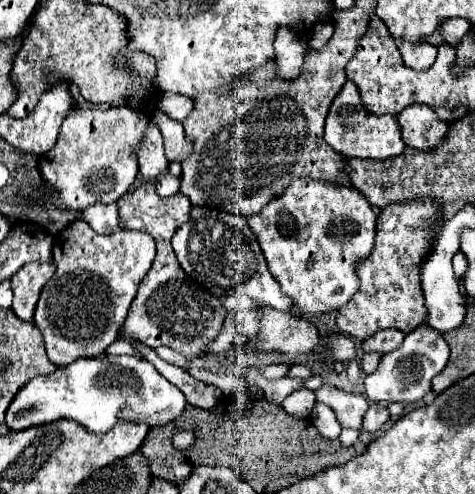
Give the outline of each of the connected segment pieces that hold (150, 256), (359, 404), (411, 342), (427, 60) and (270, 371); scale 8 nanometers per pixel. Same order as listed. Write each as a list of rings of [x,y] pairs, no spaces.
[[[82,220],[72,222],[54,236],[52,260],[56,274],[46,282],[34,324],[44,336],[46,354],[56,366],[68,366],[78,358],[102,356],[118,338],[120,324],[126,320],[140,280],[148,274],[156,254],[154,238],[146,232],[96,234]]]
[[[328,384],[314,390],[314,394],[316,402],[322,402],[336,412],[336,418],[344,428],[354,428],[354,430],[362,428],[362,414],[366,414],[370,406],[370,402],[364,396],[348,394]]]
[[[428,324],[418,326],[410,334],[406,334],[402,346],[398,350],[392,350],[380,358],[378,368],[366,376],[366,394],[370,402],[376,404],[392,404],[392,402],[402,402],[402,404],[412,404],[420,402],[426,392],[432,390],[432,378],[438,376],[446,362],[450,358],[450,348],[442,334]]]
[[[402,40],[402,42],[396,42],[396,46],[398,46],[400,54],[402,54],[404,66],[408,66],[412,70],[418,70],[418,72],[420,70],[428,70],[434,64],[436,54],[438,54],[438,50],[428,42],[424,42],[422,46],[420,44],[412,46],[410,42]]]
[[[286,364],[266,366],[266,368],[264,368],[264,378],[266,378],[266,380],[278,380],[278,378],[288,376],[288,370],[290,370],[290,366],[286,366]]]

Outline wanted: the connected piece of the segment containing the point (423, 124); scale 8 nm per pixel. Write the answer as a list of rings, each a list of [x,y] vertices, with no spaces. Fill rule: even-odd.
[[[412,104],[398,116],[402,140],[418,152],[436,150],[448,136],[450,122],[438,120],[434,110],[426,104]]]

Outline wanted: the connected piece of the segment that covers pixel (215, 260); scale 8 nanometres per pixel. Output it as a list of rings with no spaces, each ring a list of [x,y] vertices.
[[[192,206],[190,220],[184,222],[172,238],[172,248],[182,270],[214,296],[230,296],[236,288],[246,284],[246,294],[258,300],[262,306],[272,306],[280,312],[298,316],[294,304],[282,294],[276,278],[270,274],[266,258],[258,248],[256,236],[252,234],[244,216],[230,214],[226,210],[214,210],[210,206]]]

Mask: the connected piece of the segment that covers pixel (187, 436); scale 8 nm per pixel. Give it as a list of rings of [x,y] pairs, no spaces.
[[[178,430],[178,432],[172,436],[172,446],[174,446],[176,450],[188,450],[188,448],[192,448],[194,440],[196,440],[194,432],[190,432],[190,430]]]

